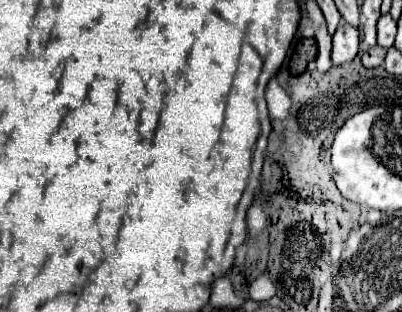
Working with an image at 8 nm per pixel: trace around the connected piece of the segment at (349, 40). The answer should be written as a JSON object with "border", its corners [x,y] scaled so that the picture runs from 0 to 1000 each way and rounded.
{"border":[[[846,80],[826,119],[826,202],[851,208],[891,176],[891,93],[876,80]]]}

